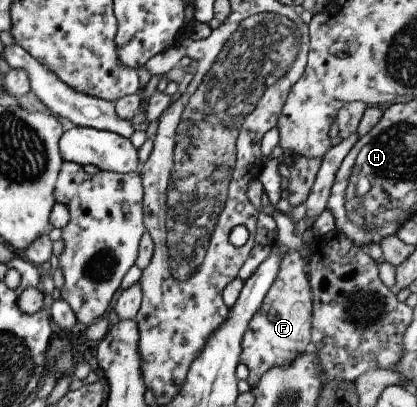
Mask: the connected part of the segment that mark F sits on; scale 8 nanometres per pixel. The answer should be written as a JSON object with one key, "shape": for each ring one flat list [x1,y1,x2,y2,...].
{"shape":[[289,250,280,258,277,274,270,284,259,310,253,314,253,318,247,324,247,330,241,340,241,354,239,354,239,363,244,364,248,370,247,384,255,386,259,378,273,366,287,366,295,354,303,352,310,348,310,328,312,315,312,294,307,280,307,260,303,261,299,250]]}

